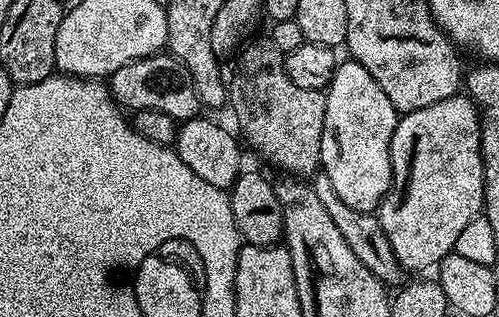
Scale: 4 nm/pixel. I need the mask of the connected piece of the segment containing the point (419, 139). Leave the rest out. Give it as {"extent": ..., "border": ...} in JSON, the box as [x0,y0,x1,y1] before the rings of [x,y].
{"extent":[377,93,483,273],"border":[[[457,93],[445,101],[437,101],[437,105],[429,105],[425,109],[408,111],[400,118],[399,124],[391,138],[391,188],[387,190],[387,196],[377,208],[377,214],[381,221],[381,229],[385,237],[389,237],[389,245],[395,254],[395,260],[403,266],[404,272],[419,271],[415,273],[427,273],[430,269],[438,268],[439,263],[452,254],[457,245],[457,237],[469,221],[473,221],[483,209],[483,158],[479,152],[479,111],[466,94]]]}

